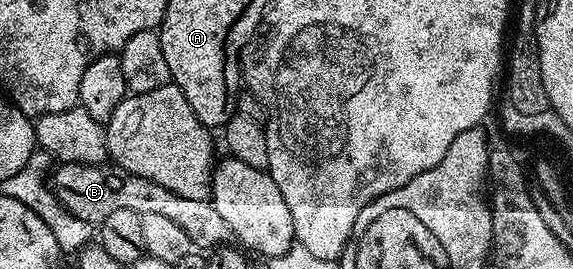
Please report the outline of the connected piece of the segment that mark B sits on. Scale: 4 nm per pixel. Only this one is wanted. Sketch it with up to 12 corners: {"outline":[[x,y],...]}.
{"outline":[[59,163],[55,200],[98,225],[117,209],[172,220],[203,253],[232,238],[210,198],[114,165]]}

